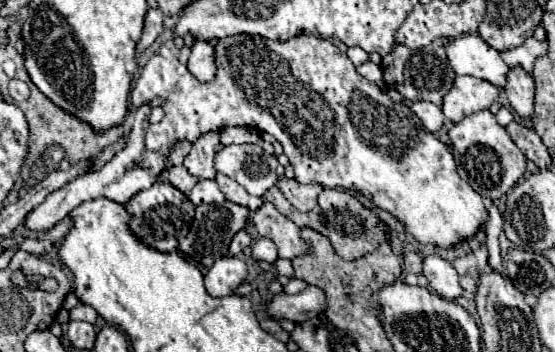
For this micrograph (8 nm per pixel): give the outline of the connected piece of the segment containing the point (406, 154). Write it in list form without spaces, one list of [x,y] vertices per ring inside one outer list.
[[[237,34],[215,42],[215,58],[217,76],[207,84],[197,82],[187,66],[179,62],[179,48],[173,44],[173,40],[167,40],[149,58],[131,92],[131,102],[133,106],[139,106],[141,102],[147,102],[155,96],[163,96],[165,118],[159,124],[151,124],[147,128],[147,150],[169,158],[175,142],[179,140],[195,142],[207,132],[217,132],[227,126],[245,126],[257,132],[267,132],[281,142],[299,184],[319,184],[321,188],[361,192],[377,208],[393,214],[421,244],[453,248],[465,240],[471,240],[487,222],[489,214],[485,202],[457,174],[449,146],[441,144],[409,106],[393,102],[383,88],[359,76],[353,62],[341,54],[333,42],[313,34],[299,34],[285,42]]]

